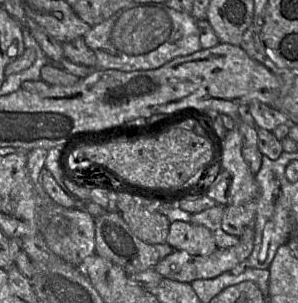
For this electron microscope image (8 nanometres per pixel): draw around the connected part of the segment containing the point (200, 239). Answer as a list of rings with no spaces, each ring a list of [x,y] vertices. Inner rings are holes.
[[[172,218],[167,244],[190,255],[208,255],[217,249],[213,233],[205,226]]]

